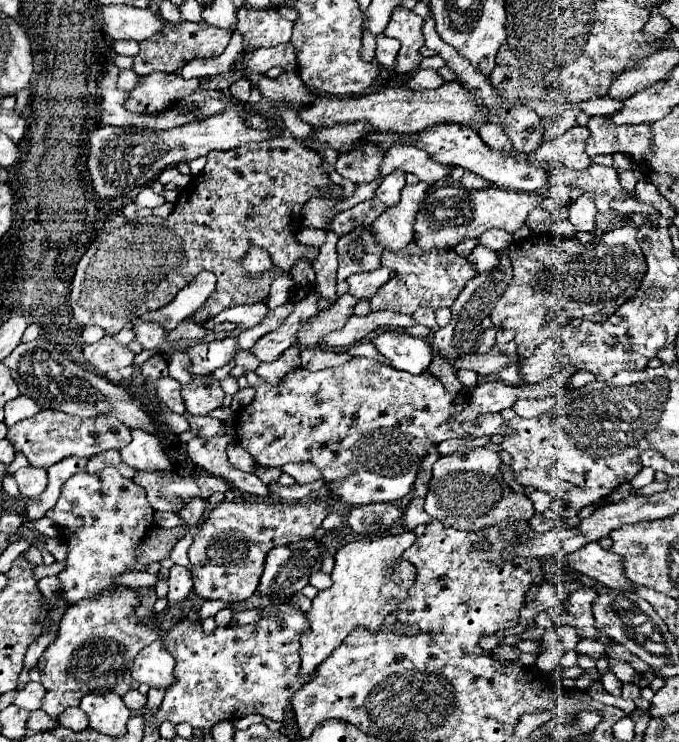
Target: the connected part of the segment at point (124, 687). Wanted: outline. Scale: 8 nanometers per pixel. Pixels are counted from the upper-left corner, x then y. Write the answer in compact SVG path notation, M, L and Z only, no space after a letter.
M118 590L106 592L98 600L80 600L64 612L56 640L46 648L38 662L40 683L46 688L41 709L53 720L58 722L60 712L78 706L88 692L112 690L118 696L124 696L128 690L140 686L130 674L130 664L144 646L158 640L158 632L138 624L134 604L136 596L132 590Z

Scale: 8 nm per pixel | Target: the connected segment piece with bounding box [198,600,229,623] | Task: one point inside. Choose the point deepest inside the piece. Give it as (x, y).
(208, 608)

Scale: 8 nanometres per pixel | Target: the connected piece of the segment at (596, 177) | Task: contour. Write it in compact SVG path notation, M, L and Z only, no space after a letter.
M592 164L590 168L584 168L584 170L560 168L560 170L552 170L550 178L554 184L564 182L564 184L572 184L572 186L582 186L586 192L588 190L594 192L598 210L606 210L612 200L632 198L632 194L628 194L620 186L620 178L618 178L616 168L608 168L608 166L598 168L598 166L600 164Z

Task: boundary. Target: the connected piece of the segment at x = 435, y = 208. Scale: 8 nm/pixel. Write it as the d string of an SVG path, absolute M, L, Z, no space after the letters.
M442 186L428 194L422 208L416 214L416 240L418 246L430 248L454 248L458 242L466 238L480 236L490 228L504 228L514 234L528 218L530 210L540 208L542 196L528 192L512 192L502 188L486 188L486 190L466 190L462 186Z

